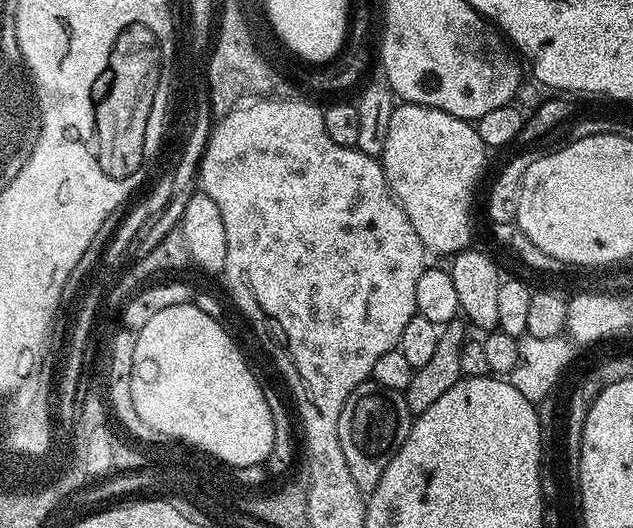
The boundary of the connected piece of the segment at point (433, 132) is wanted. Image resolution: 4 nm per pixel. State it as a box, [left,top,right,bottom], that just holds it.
[378,102,486,258]

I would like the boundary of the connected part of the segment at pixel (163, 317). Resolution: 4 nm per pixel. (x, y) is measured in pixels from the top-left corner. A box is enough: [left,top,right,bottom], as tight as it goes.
[132,302,275,467]

